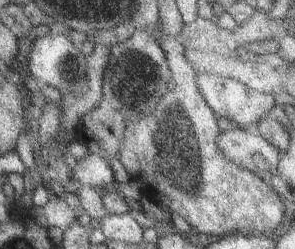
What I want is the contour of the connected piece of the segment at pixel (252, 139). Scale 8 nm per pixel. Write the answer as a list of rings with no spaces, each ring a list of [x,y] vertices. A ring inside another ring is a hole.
[[[233,127],[222,131],[216,139],[216,147],[226,157],[226,161],[232,161],[234,165],[258,177],[270,175],[278,161],[278,149],[266,143],[255,129]]]

